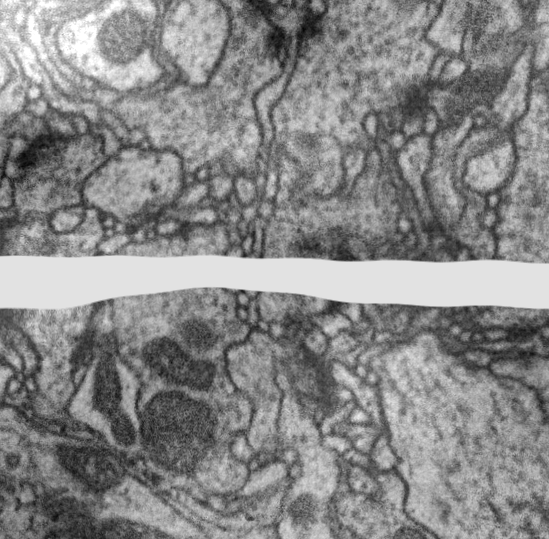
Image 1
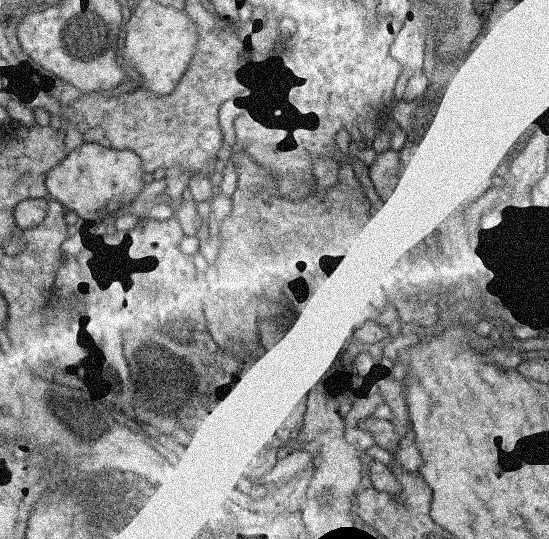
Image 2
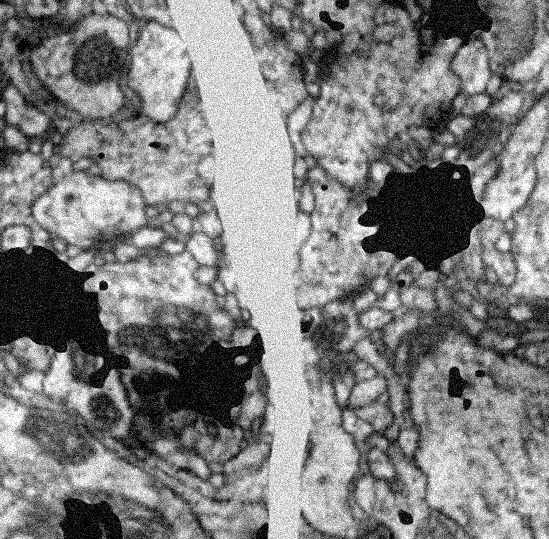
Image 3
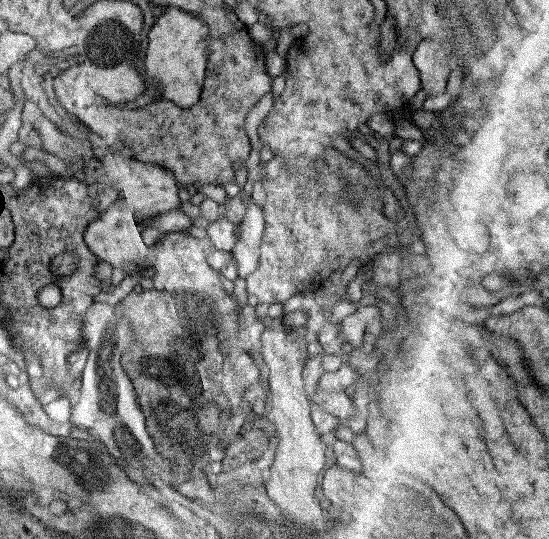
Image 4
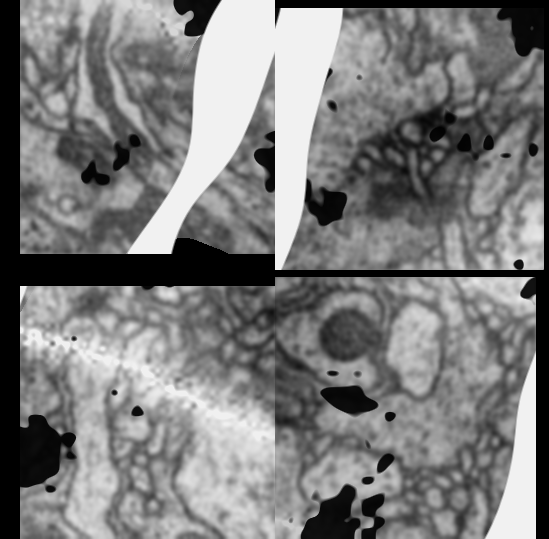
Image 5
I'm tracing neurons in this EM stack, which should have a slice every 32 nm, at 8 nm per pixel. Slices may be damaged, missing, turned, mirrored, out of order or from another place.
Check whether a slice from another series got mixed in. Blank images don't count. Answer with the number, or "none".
none

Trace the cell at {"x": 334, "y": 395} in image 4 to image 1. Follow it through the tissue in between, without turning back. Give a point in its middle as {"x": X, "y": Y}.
{"x": 365, "y": 436}

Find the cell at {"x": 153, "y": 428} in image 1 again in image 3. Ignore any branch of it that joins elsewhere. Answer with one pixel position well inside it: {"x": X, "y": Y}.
{"x": 160, "y": 317}

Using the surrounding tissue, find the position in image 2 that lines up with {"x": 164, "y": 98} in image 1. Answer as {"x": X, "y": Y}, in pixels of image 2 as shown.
{"x": 126, "y": 101}

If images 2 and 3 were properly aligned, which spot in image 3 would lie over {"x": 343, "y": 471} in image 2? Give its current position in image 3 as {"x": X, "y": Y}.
{"x": 341, "y": 460}

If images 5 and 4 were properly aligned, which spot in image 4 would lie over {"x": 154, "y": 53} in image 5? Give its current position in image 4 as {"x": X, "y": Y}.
{"x": 165, "y": 365}

